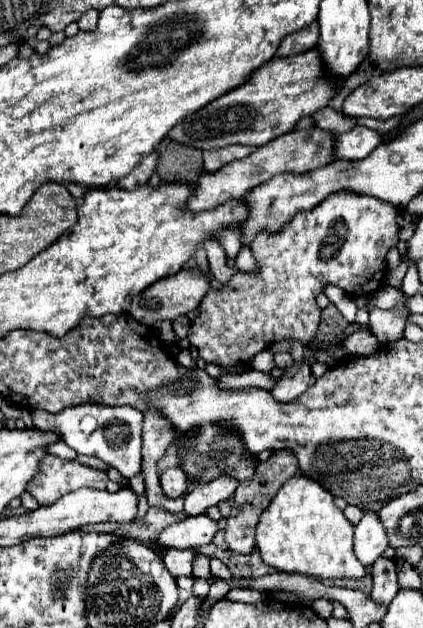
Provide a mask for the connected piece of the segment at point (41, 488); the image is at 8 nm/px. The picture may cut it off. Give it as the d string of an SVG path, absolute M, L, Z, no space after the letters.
M48 456L42 460L42 468L26 490L38 500L38 504L54 504L64 494L80 488L104 490L108 476L104 470L84 466L80 462L68 462L58 456Z

